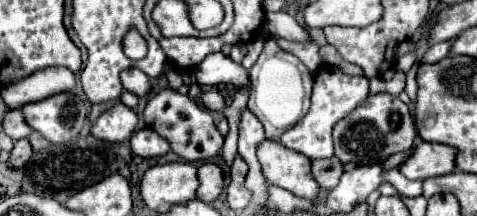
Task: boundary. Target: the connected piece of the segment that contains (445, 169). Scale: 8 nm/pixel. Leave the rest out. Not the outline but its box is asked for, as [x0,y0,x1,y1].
[400,142,456,180]

